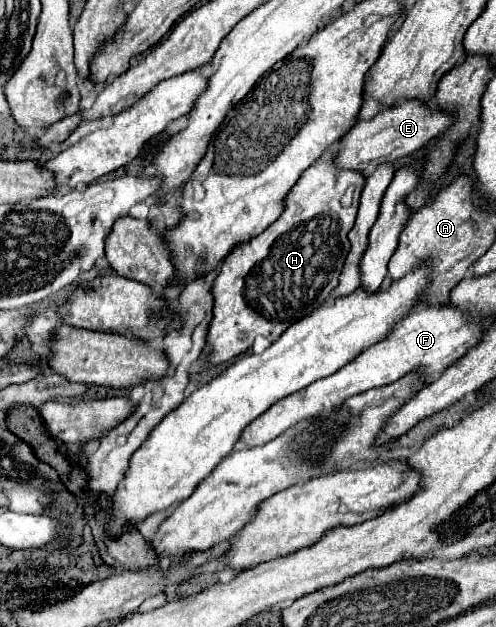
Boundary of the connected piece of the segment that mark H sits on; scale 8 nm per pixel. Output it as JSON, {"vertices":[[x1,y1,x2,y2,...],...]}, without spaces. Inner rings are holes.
{"vertices":[[323,156,307,172,303,172,283,202,283,214,265,232,251,238,251,242,237,246,225,258,221,272,217,274,211,288,211,296,215,298,213,318,207,332,207,362,211,366,229,362,231,358,247,352,253,346,257,334,275,342,291,324,311,314,311,310,323,306,339,282,345,256,349,254,347,234,353,228,357,216,365,176,355,170,339,170,331,160,331,156]]}

